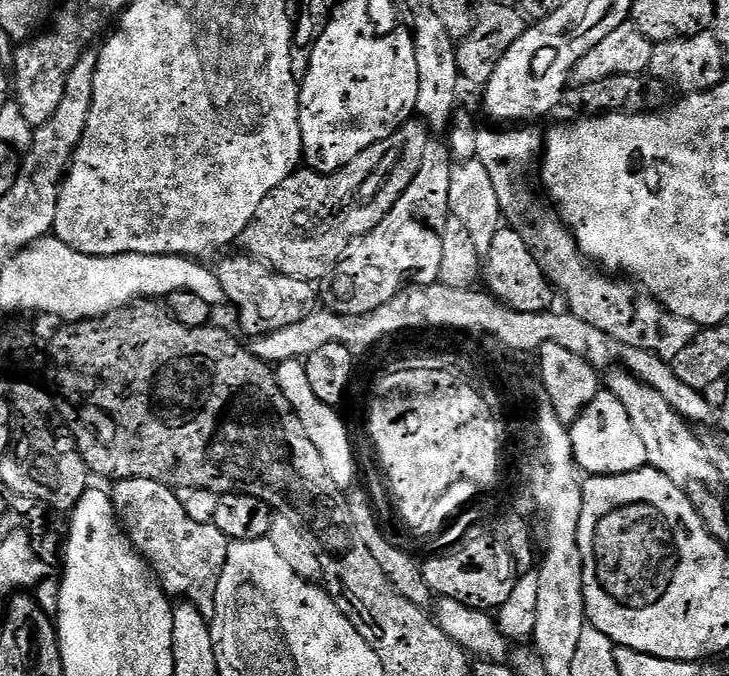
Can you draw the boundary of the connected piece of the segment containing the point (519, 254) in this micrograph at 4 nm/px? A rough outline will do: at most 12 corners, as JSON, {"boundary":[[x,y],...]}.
{"boundary":[[510,226],[486,258],[487,291],[515,312],[546,312],[554,285]]}

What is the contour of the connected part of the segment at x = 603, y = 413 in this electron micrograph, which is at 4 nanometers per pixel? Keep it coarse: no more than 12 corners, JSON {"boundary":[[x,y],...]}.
{"boundary":[[601,394],[571,425],[581,473],[648,464],[622,402]]}

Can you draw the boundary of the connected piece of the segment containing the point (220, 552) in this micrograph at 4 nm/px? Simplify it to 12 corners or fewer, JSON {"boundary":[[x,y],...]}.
{"boundary":[[117,480],[133,548],[172,598],[216,612],[230,541],[169,485]]}

